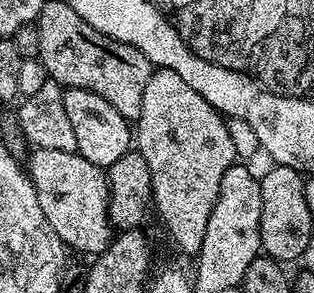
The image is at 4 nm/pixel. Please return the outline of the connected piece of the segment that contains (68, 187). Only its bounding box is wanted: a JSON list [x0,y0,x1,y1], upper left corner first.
[26,149,114,256]

